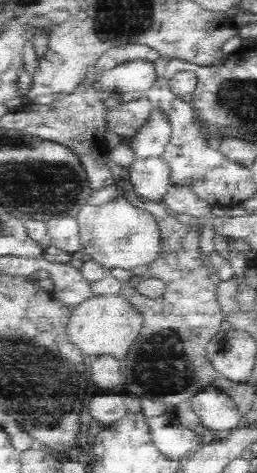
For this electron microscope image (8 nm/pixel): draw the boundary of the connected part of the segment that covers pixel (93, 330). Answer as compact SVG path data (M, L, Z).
M120 294L93 295L73 308L67 324L67 335L70 342L75 343L88 357L88 363L105 354L125 361L143 326L143 314L127 298Z

